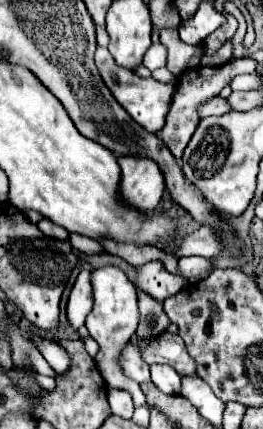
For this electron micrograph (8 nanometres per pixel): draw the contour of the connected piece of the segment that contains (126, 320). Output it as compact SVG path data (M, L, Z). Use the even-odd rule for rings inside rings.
M106 266L106 268L98 268L92 272L92 288L94 288L94 308L86 318L86 328L90 332L90 336L100 344L100 352L96 354L96 366L104 378L104 382L108 384L108 388L120 388L132 394L134 404L142 406L146 404L146 398L140 390L140 384L136 384L134 380L130 380L122 368L120 368L120 354L124 350L124 346L130 342L130 338L134 336L138 322L140 322L140 312L138 312L138 302L136 302L136 288L134 284L126 278L126 274L114 266Z

